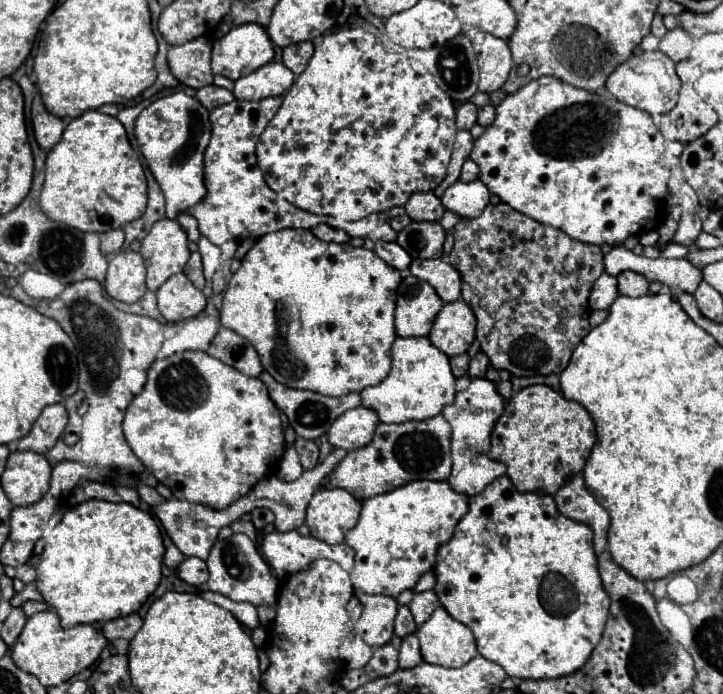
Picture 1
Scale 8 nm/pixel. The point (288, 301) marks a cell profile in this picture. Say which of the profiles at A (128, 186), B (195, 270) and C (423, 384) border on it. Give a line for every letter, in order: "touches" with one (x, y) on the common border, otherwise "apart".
A: apart
B: apart
C: touches (388, 372)

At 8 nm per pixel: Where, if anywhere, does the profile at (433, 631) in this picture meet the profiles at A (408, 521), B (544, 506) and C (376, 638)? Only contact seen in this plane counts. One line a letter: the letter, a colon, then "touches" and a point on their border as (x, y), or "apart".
A: apart
B: touches (464, 625)
C: apart

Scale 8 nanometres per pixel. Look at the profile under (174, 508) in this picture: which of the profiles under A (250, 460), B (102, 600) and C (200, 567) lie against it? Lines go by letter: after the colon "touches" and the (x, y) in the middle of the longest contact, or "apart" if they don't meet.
A: touches (208, 505)
B: touches (152, 514)
C: touches (196, 557)

